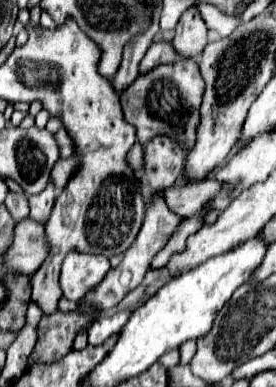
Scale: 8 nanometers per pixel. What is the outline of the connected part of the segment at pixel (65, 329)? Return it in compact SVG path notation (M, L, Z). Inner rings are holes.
M87 304L87 312L55 312L53 316L43 316L39 322L39 340L29 358L29 366L35 362L53 362L63 358L73 350L73 340L79 330L89 330L97 308Z

